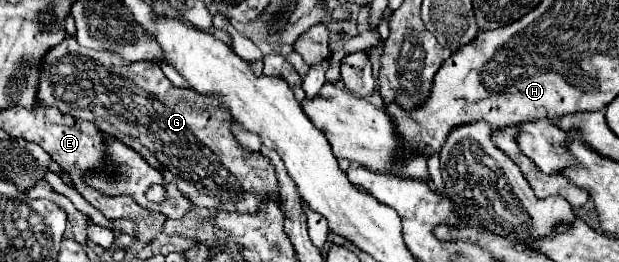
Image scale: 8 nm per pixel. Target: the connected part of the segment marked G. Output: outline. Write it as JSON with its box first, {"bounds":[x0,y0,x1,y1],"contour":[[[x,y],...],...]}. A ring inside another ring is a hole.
{"bounds":[37,35,279,213],"contour":[[[67,35],[43,57],[43,65],[39,69],[37,101],[59,107],[71,117],[91,121],[103,133],[123,141],[123,145],[137,151],[153,169],[157,169],[167,183],[177,185],[179,191],[189,197],[191,205],[215,211],[223,209],[237,213],[259,213],[263,203],[279,203],[279,181],[275,167],[261,153],[247,153],[247,149],[235,141],[227,107],[219,105],[217,99],[175,87],[155,63],[129,63],[117,53],[109,53],[109,49],[85,49],[77,43],[75,35]]]}

